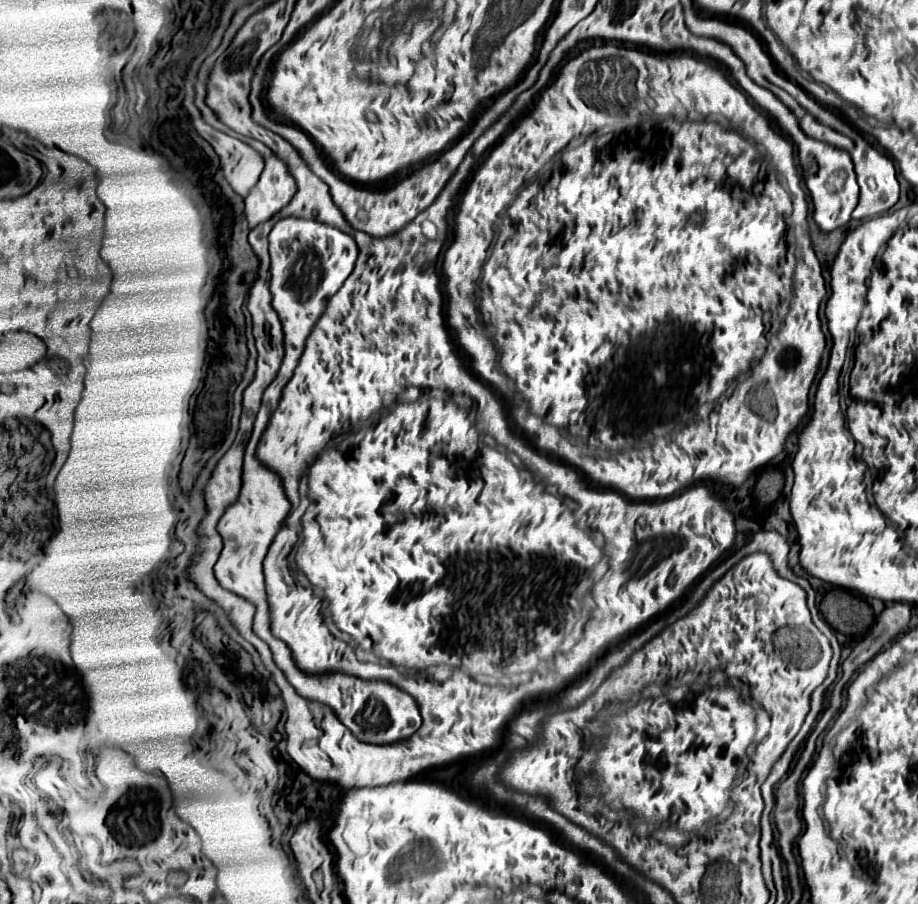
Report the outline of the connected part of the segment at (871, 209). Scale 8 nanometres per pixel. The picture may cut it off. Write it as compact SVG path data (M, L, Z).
M848 138L850 146L850 158L854 162L854 170L858 176L858 186L860 186L860 202L852 212L854 220L862 220L868 216L876 216L880 212L890 210L899 200L900 185L896 180L896 170L894 170L894 162L888 156L882 156L878 150L874 150L866 140L860 138L860 144L852 142Z

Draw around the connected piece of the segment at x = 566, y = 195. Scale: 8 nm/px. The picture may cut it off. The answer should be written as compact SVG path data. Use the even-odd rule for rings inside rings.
M602 44L602 46L592 46L592 48L588 48L588 50L584 50L584 52L582 52L582 54L580 54L580 56L576 56L576 58L572 58L572 60L570 60L570 62L568 62L568 64L566 64L566 66L564 66L564 68L562 68L562 70L560 70L560 74L558 74L558 76L556 76L556 80L554 80L554 82L552 82L552 84L550 84L550 86L548 86L548 88L546 88L546 90L544 90L544 94L542 94L542 96L540 96L540 100L538 100L538 102L536 102L536 106L534 106L534 110L532 110L532 112L530 112L530 114L528 114L528 116L524 116L524 118L522 118L522 120L520 120L520 122L518 122L518 124L516 124L516 126L514 126L514 128L512 128L512 130L510 130L510 132L508 132L508 134L506 134L506 136L504 136L504 138L502 138L502 142L500 142L500 144L496 144L496 146L494 146L494 148L492 148L492 152L490 152L490 154L488 154L488 156L486 156L486 160L484 160L484 162L482 162L482 164L480 164L480 166L478 166L478 168L476 168L476 172L474 172L474 174L472 174L472 180L470 180L470 184L468 184L468 186L466 186L466 190L464 190L464 194L462 194L462 198L460 198L460 204L458 204L458 214L456 214L456 228L454 228L454 240L452 240L452 244L450 244L450 246L448 246L448 248L446 248L446 252L444 252L444 262L442 262L442 270L444 270L444 274L446 274L446 292L448 292L448 324L450 324L450 326L452 326L452 328L454 328L454 332L456 332L456 336L458 336L458 344L460 344L460 348L462 348L462 352L464 352L464 354L466 354L466 356L470 356L470 364L472 364L472 370L476 370L476 374L478 374L478 376L480 376L480 378L482 378L482 380L484 380L484 382L488 382L488 384L490 384L490 386L494 386L494 390L498 390L498 394L500 394L500 396L502 396L502 398L506 398L506 400L510 400L510 398L512 398L512 396L516 396L516 394L518 394L518 392L520 392L520 394L522 394L522 396L524 396L524 398L526 398L526 400L528 400L528 402L530 402L530 406L532 406L532 412L534 412L534 414L538 414L538 416L542 416L542 418L546 418L546 420L548 420L548 422L550 422L550 424L556 424L556 426L548 426L548 424L546 424L546 422L544 422L544 420L542 420L542 418L538 418L538 416L534 416L534 414L532 414L532 412L530 412L530 410L528 410L528 404L526 404L526 408L524 408L524 416L526 416L526 436L528 436L528 438L530 438L530 440L532 440L532 444L534 444L534 446L538 446L538 448L542 448L542 450L548 450L548 452L552 452L552 454L554 454L554 456L560 456L560 458L564 458L564 460L566 460L566 462L568 462L568 464L572 464L572 466L576 466L576 468L580 468L580 470L582 470L582 472L584 472L584 474L586 474L586 476L588 476L588 478L590 478L590 480L594 480L594 482L598 482L598 484L604 484L604 486L608 486L608 488L616 488L616 490L617 490L617 491L619 491L619 492L621 492L621 493L622 493L622 494L624 494L624 495L625 495L625 496L626 496L626 497L628 497L628 498L630 498L630 499L631 499L631 500L637 500L637 501L644 501L644 500L645 500L645 501L646 501L646 500L648 500L648 501L654 501L654 500L660 500L660 498L670 498L670 496L674 496L674 494L678 494L678 492L682 492L682 490L686 490L686 488L690 488L690 486L694 486L694 484L698 484L698 482L704 482L704 480L712 480L712 482L720 482L720 484L730 484L730 486L740 486L740 484L742 484L742 482L744 482L744 480L746 480L746 478L748 478L748 476L750 476L750 474L752 474L752 472L754 472L754 470L760 470L760 468L762 468L762 466L768 466L768 464L770 464L770 462L772 462L772 458L774 458L774 456L776 456L776 454L778 454L778 452L782 452L782 450L784 450L784 444L786 444L786 438L788 438L788 434L790 434L790 432L792 432L792 430L794 430L794 428L796 428L796 426L798 426L798 422L800 422L800 420L802 420L802 416L804 416L804 414L806 414L806 412L808 412L808 390L810 390L810 384L812 384L812 380L814 380L814 376L816 376L816 370L818 370L818 364L820 364L820 358L822 358L822 352L824 352L824 346L826 346L826 340L824 340L824 334L822 334L822 330L820 330L820 320L818 320L818 306L820 306L820 300L822 300L822 298L824 298L824 294L826 294L826 286L824 286L824 278L822 278L822 268L820 268L820 262L818 262L818 258L816 258L816 254L814 254L814 250L812 250L812 244L810 244L810 238L808 238L808 220L806 220L806 216L808 216L808 202L806 202L806 196L804 196L804 192L802 192L802 188L800 188L800 178L798 178L798 172L796 172L796 164L794 164L794 146L792 146L792 142L788 142L788 140L784 140L784 138L782 138L782 136L778 136L778 134L776 134L776 132L774 132L774 130L772 130L772 126L770 126L770 122L768 122L768 120L766 120L766 116L764 116L764 114L760 114L760 112L758 112L758 110L756 110L756 106L752 106L752 104L750 104L750 102L748 102L748 100L746 100L746 96L744 96L744 94L742 94L742 92L740 92L740 90L738 90L738 88L734 88L734 86L732 86L732 84L730 84L730 82L728 82L728 80L726 80L726 76L724 76L724 74L722 74L722 72L720 72L720 70L718 70L718 68L712 68L712 66L710 66L710 64L706 64L706 62L702 62L702 60L698 60L698 62L694 62L694 60L692 60L692 58L694 58L694 56L688 56L688 54L680 54L680 56L656 56L656 54L648 54L648 52L642 52L642 50L632 50L632 48L618 48L618 46L614 46L614 44ZM606 102L610 102L610 104L612 104L612 106L618 106L618 108L620 108L620 110L622 110L622 112L626 112L626 108L628 108L628 106L632 106L632 108L636 108L636 110L638 110L638 112L640 112L640 114L664 114L664 116L676 116L676 114L680 114L680 112L682 112L682 114L684 114L684 112L690 112L690 110L696 110L696 112L698 112L698 114L722 114L722 116L724 116L724 118L726 118L726 120L728 120L728 122L730 122L730 124L732 124L732 126L734 126L734 128L736 128L736 130L738 130L738 132L740 132L740 134L742 134L742 136L746 136L746 138L750 138L750 140L754 140L754 142L760 142L760 144L762 144L762 146L764 146L764 148L766 148L766 152L768 152L768 156L770 156L770 158L772 158L772 162L770 162L770 160L768 160L768 158L764 158L764 160L762 160L762 158L758 158L758 156L760 156L760 154L758 154L758 150L756 150L756 148L754 148L754 146L752 146L752 144L748 144L748 142L746 142L746 140L744 140L744 138L742 138L742 136L740 136L740 134L738 134L738 132L736 132L736 130L728 130L728 128L722 128L722 126L720 126L720 124L716 124L716 122L688 122L688 120L684 120L684 118L672 118L672 122L664 122L664 120L638 120L638 122L630 122L630 124L628 124L628 126L626 126L626 128L614 128L614 126L612 126L612 128L606 128L606 126L604 126L604 128L596 128L596 122L594 122L594 120L592 120L592 116L596 116L596 112L594 112L594 114L590 114L590 110L600 110L600 112L608 112L608 110L610 110L610 108L612 108L612 106L606 106ZM570 136L590 136L590 138L586 138L586 140L584 140L584 142L582 142L582 144L580 144L580 146L576 146L576 148L568 148L568 144L570 144ZM778 176L780 176L780 178L782 178L782 180L784 180L784 182L786 182L786 188L788 188L788 190L786 190L786 188L784 188L784 186L782 186L782 184L780 184L780 180L778 180ZM790 214L792 214L792 218L794 218L794 220L792 220L792 222L790 222L790 232L792 232L792 234L794 234L794 238L796 238L796 246L798 246L798 250L796 250L796 258L794 258L794 254L790 254L790 252L788 252L788 246L786 246L786 240L784 240L784 238L786 238L786 222L784 222L784 220L786 220L786 218L788 218L788 216L790 216ZM493 250L506 250L506 253L501 253L501 255L500 255L500 254L498 254L498 253L497 253L497 254L496 254L496 255L497 255L497 256L494 256L494 254L493 254L493 253L492 253L492 252L493 252ZM760 354L762 354L762 360L754 360L754 366L756 366L756 368L758 368L758 370L754 370L754 372L752 372L752 370L750 370L750 372L748 372L748 368L750 368L750 364L752 364L752 356L760 356ZM746 372L748 372L748 374L752 374L752 378L748 378L748 382L746 382L746 384L744 384L744 386L738 386L738 388L734 388L734 392L732 392L732 394L726 394L726 398L724 398L724 396L720 396L720 394L724 394L724 392L730 392L730 390L732 390L732 386L734 386L734 384L736 384L736 382L738 382L738 380L742 380L742 378L744 378L744 374L746 374ZM702 404L712 404L712 406L710 406L710 412L708 412L708 414L702 414L702 416L696 416L696 418L694 418L694 414L696 414L696 408L700 408L700 406L702 406ZM558 426L564 426L564 428L568 428L568 430L570 430L570 434L576 434L576 436L584 436L584 438L586 438L586 436L588 436L588 438L586 438L586 440L574 440L574 436L570 436L570 434L568 434L568 432L566 432L566 430L562 430L562 428L558 428ZM642 430L662 430L662 432L660 432L660 436L654 436L654 438L638 438L638 436L640 436L640 432L642 432ZM612 442L614 442L614 446L616 446L616 450L608 450L608 444L612 444Z

